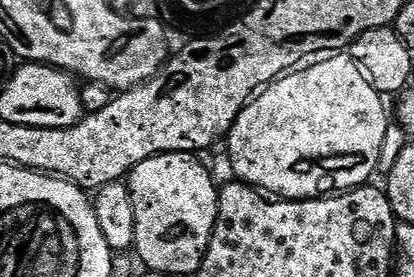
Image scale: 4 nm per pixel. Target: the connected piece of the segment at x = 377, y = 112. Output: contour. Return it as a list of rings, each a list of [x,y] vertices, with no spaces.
[[[332,54],[279,77],[240,111],[227,134],[235,179],[286,200],[311,200],[367,185],[384,156],[388,116],[390,120],[390,108],[388,112],[384,100],[348,54]]]

